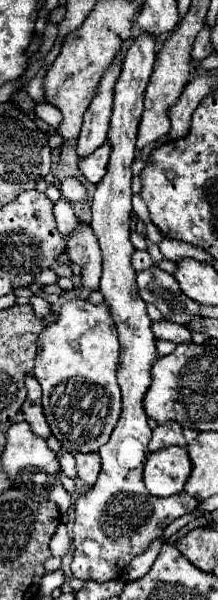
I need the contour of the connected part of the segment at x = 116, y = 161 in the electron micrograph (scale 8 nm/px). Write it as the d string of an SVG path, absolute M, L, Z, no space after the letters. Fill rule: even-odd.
M141 33L127 49L121 77L115 85L113 115L107 133L111 143L111 157L109 157L107 173L93 193L93 207L91 207L91 229L99 239L99 247L103 253L103 277L101 277L99 291L103 293L105 303L109 305L121 341L117 383L121 387L123 407L121 407L121 417L117 421L117 427L113 429L109 441L99 449L103 467L97 483L75 499L71 571L75 577L83 581L93 579L103 583L119 577L133 557L141 555L151 541L161 537L167 525L171 525L177 517L191 513L199 503L195 497L189 497L189 493L185 491L173 495L173 499L155 497L145 489L141 479L143 463L145 457L149 455L147 443L151 439L151 427L147 425L147 415L143 413L143 397L151 385L153 379L151 367L159 355L155 349L151 319L145 311L145 301L137 293L135 269L131 267L131 255L135 253L135 247L129 239L129 223L131 223L131 163L135 157L135 137L143 113L145 87L153 73L155 47L157 47L157 37L151 33Z

